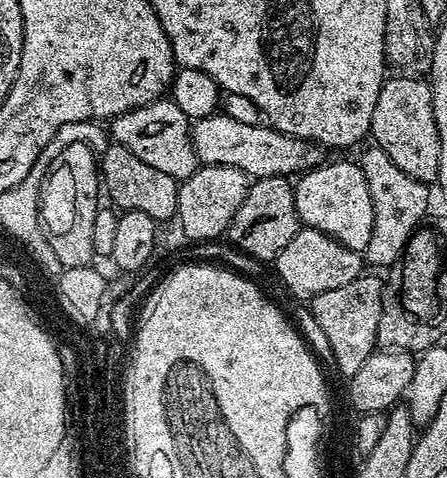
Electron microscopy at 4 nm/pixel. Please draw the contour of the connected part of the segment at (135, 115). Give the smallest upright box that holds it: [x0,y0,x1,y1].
[110,98,198,182]

